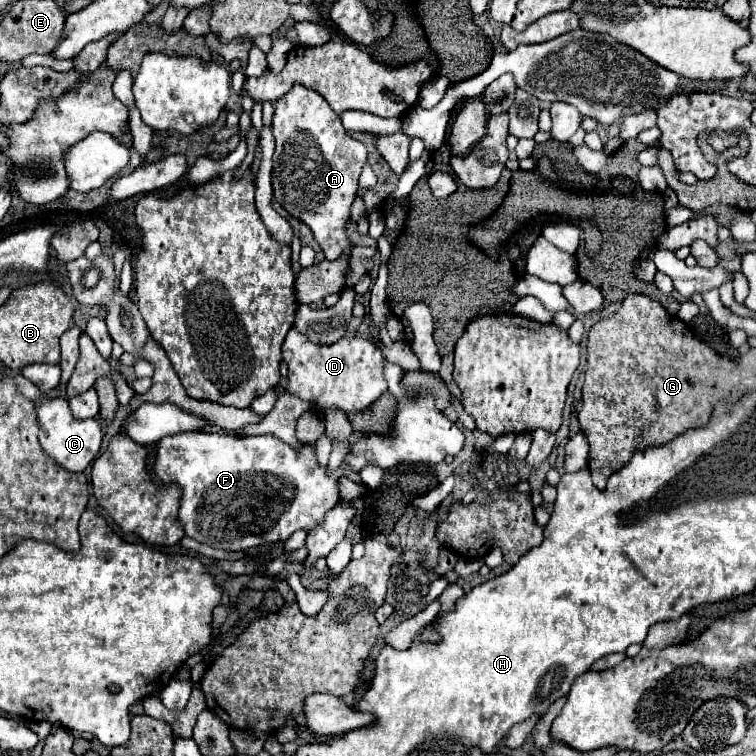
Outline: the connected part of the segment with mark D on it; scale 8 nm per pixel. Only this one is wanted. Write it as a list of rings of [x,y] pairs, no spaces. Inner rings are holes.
[[[291,327],[283,341],[283,359],[288,367],[287,391],[313,401],[315,411],[339,407],[347,415],[357,413],[371,407],[373,401],[387,389],[383,377],[383,353],[373,341],[343,337],[335,345],[317,345]]]

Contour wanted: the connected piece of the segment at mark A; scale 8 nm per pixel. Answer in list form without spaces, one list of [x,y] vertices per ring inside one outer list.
[[[295,85],[291,93],[285,93],[285,97],[281,97],[281,101],[275,103],[273,135],[277,143],[273,153],[275,199],[281,203],[281,207],[289,211],[291,217],[303,221],[313,231],[327,259],[341,259],[345,255],[351,255],[353,245],[345,233],[345,225],[351,221],[351,203],[359,189],[357,181],[359,181],[363,163],[367,161],[365,145],[357,139],[351,139],[347,131],[343,129],[339,115],[333,113],[333,109],[329,109],[329,103],[319,93],[313,93],[313,89],[305,85]]]

